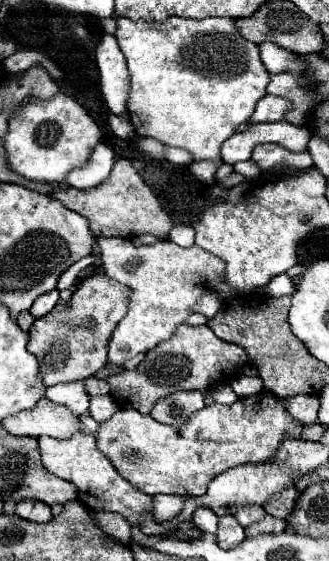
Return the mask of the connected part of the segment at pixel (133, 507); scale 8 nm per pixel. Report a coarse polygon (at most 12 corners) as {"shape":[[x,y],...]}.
{"shape":[[92,434],[38,438],[42,464],[88,508],[134,526],[152,496],[128,484]]}

